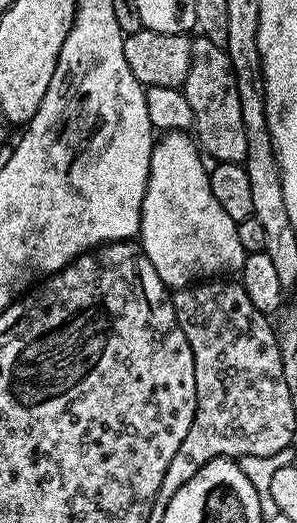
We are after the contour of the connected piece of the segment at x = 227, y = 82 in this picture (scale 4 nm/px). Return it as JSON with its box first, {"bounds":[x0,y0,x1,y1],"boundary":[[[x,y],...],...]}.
{"bounds":[183,37,247,164],"boundary":[[[204,37],[194,38],[191,69],[187,73],[183,90],[187,105],[191,105],[192,130],[200,150],[217,163],[244,164],[247,157],[247,132],[243,129],[243,105],[239,105],[239,85],[226,48]]]}

